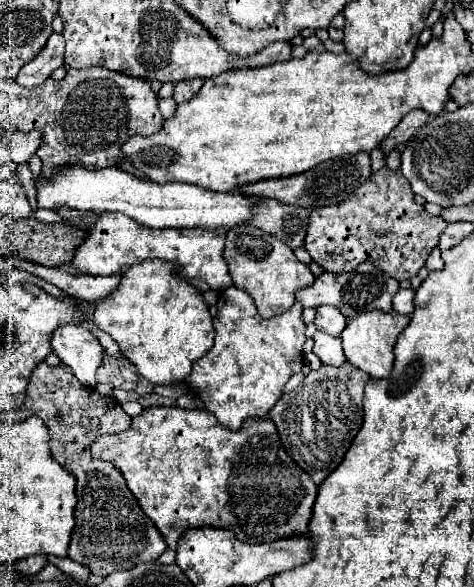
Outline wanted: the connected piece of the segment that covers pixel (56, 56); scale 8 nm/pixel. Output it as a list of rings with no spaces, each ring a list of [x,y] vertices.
[[[51,34],[51,38],[47,40],[45,48],[39,52],[39,56],[35,56],[31,62],[27,62],[19,76],[17,82],[21,86],[37,86],[41,84],[45,78],[51,76],[51,72],[55,68],[59,68],[63,64],[63,50],[65,50],[65,40],[61,34]]]

